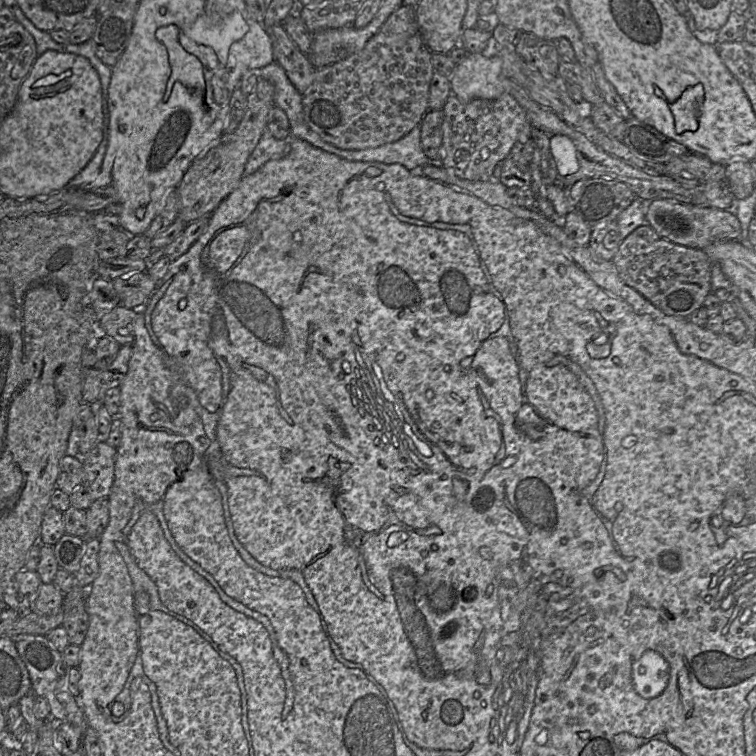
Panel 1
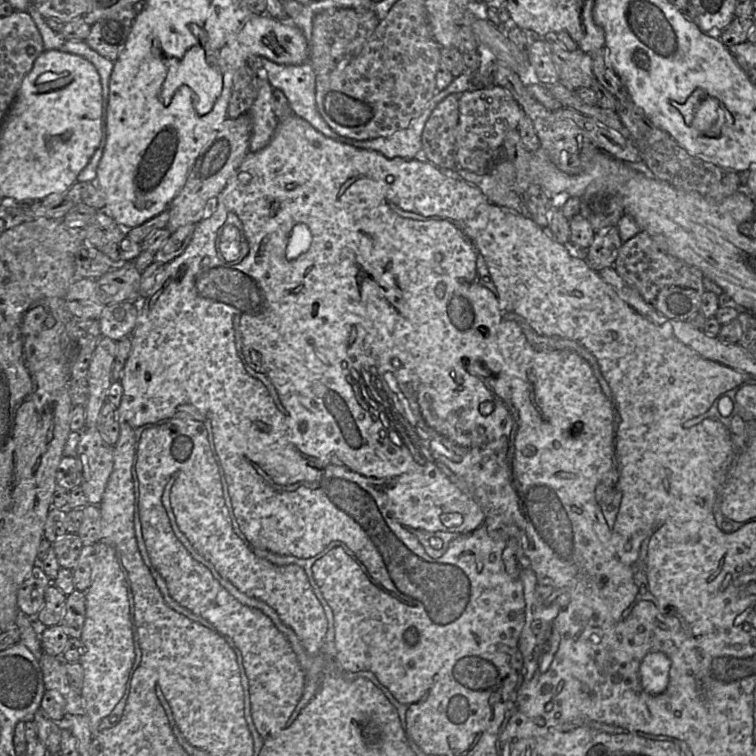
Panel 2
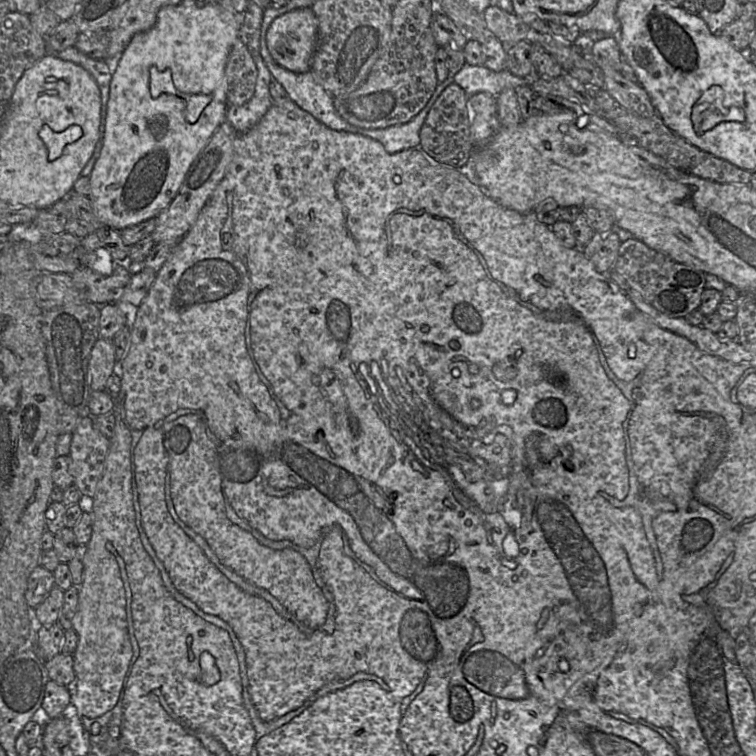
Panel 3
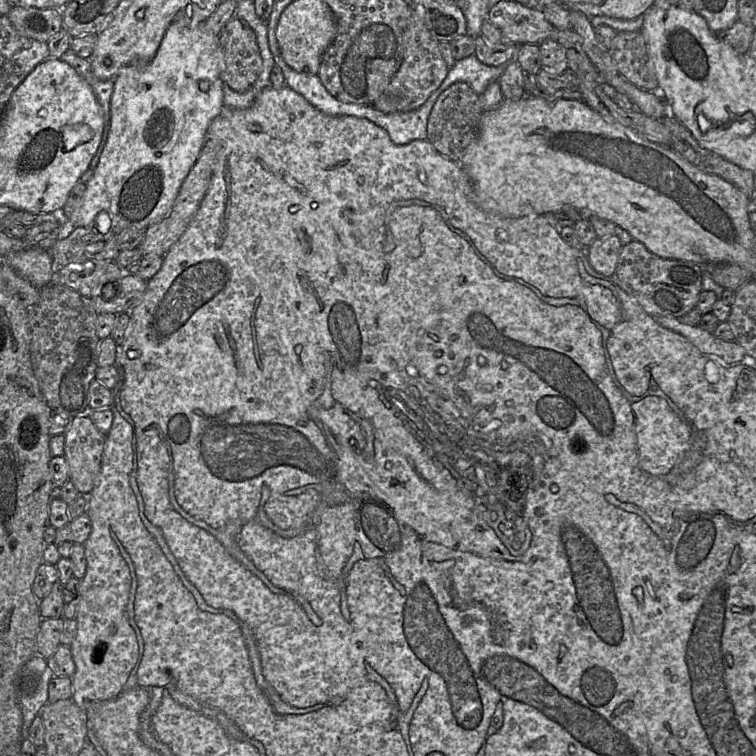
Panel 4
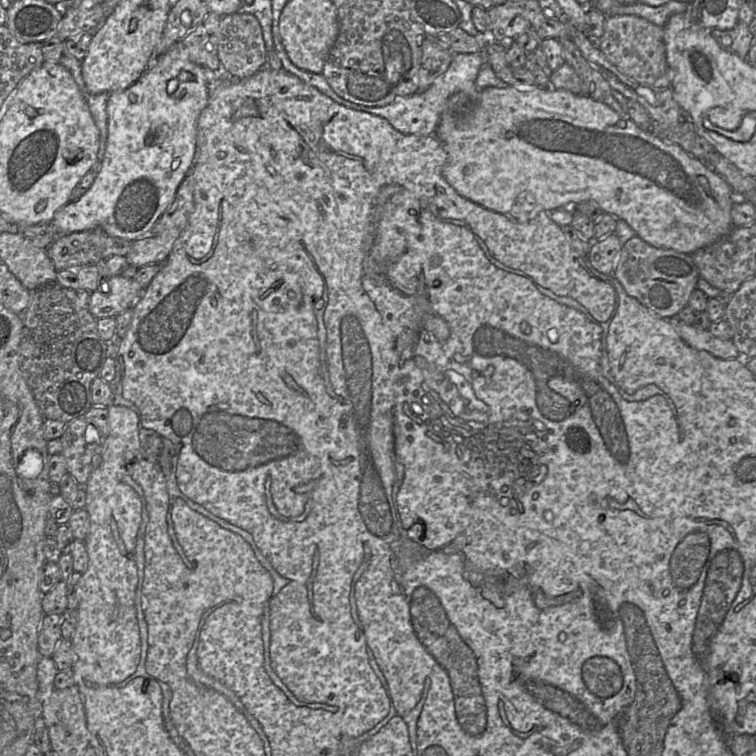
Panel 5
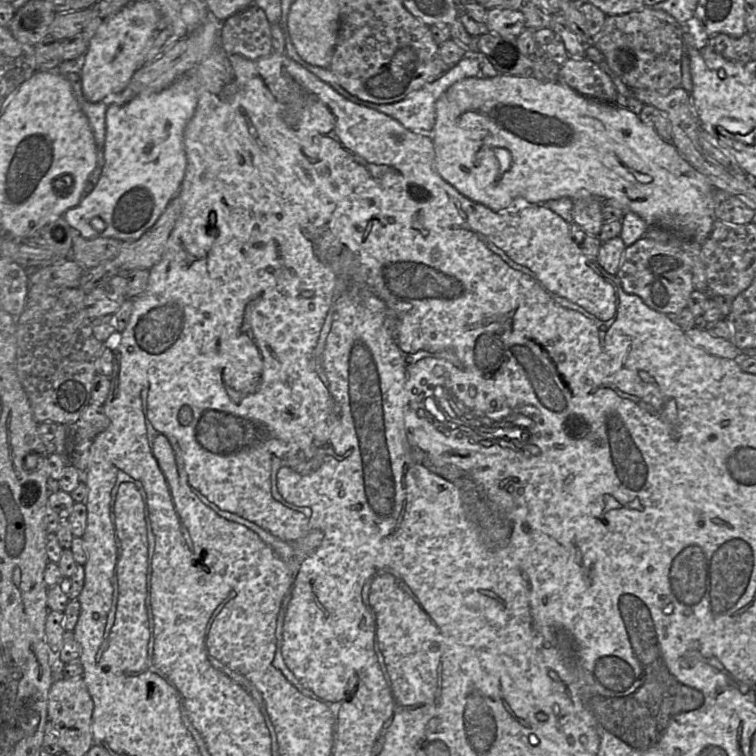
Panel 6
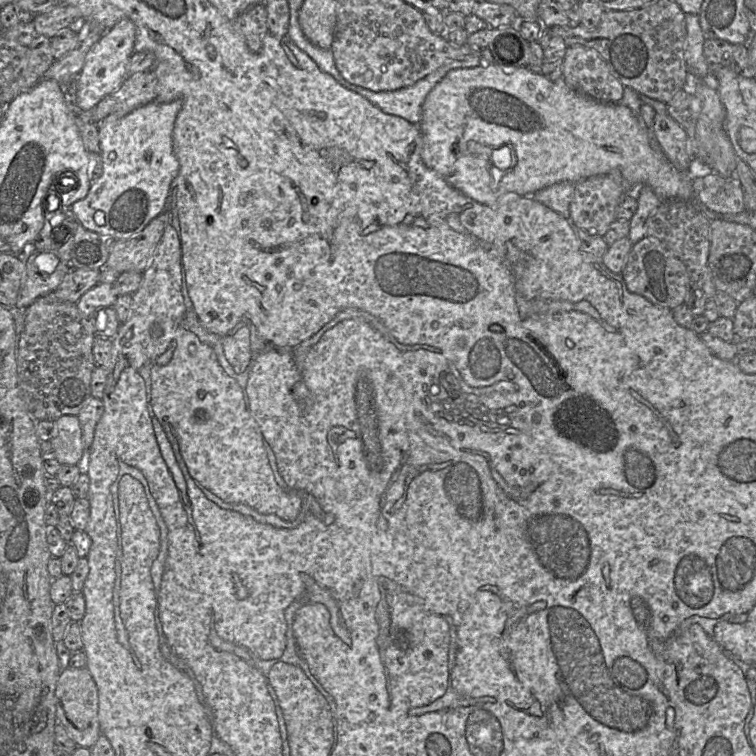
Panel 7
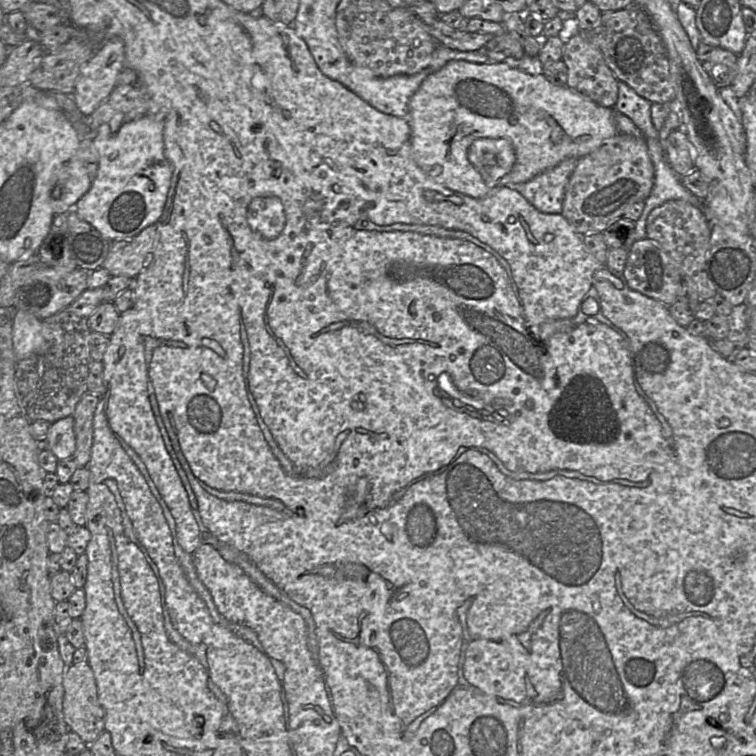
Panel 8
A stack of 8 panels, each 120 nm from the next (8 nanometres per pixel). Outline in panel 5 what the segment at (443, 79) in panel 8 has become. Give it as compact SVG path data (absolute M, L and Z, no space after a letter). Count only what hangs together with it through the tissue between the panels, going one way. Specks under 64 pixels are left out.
M507 85L487 87L478 93L476 101L467 109L465 114L450 116L449 113L444 113L434 135L441 142L448 157L443 168L443 176L463 198L500 214L510 213L513 207L517 205L519 196L524 192L530 193L544 211L594 201L603 212L626 221L635 231L636 236L657 248L692 254L696 250L712 244L734 228L731 218L733 204L746 201L740 195L734 194L722 176L711 169L704 161L684 151L679 145L668 143L650 131L645 131L630 118L628 120L623 119L607 104L594 100L585 94L574 94L569 90L540 86L523 87L523 89Z

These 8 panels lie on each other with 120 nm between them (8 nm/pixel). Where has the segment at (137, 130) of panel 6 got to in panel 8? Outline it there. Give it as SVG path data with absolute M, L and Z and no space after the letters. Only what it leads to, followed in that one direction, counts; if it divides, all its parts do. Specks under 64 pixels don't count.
M159 112L124 123L116 133L110 132L108 124L102 124L92 133L98 152L98 171L90 189L78 200L74 209L82 220L109 241L131 238L147 226L156 224L162 215L173 174L173 165L165 155L164 124L165 115Z

